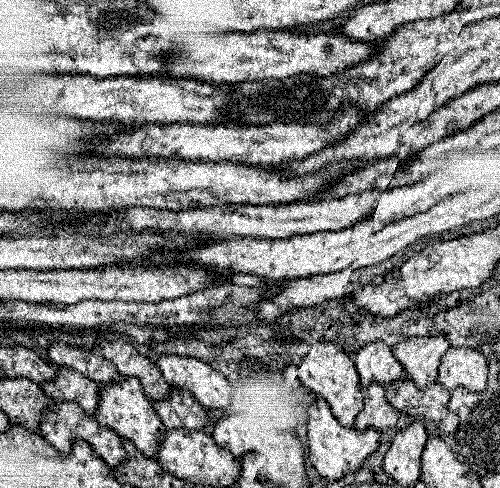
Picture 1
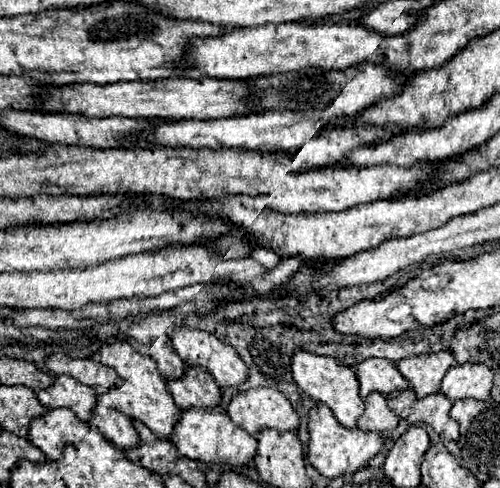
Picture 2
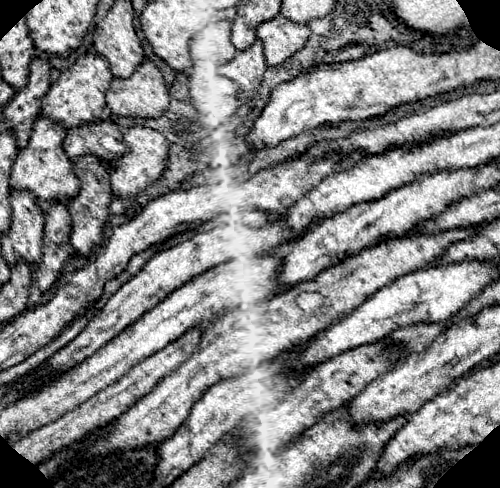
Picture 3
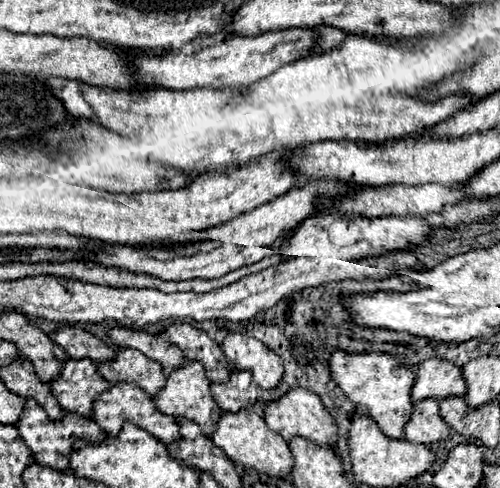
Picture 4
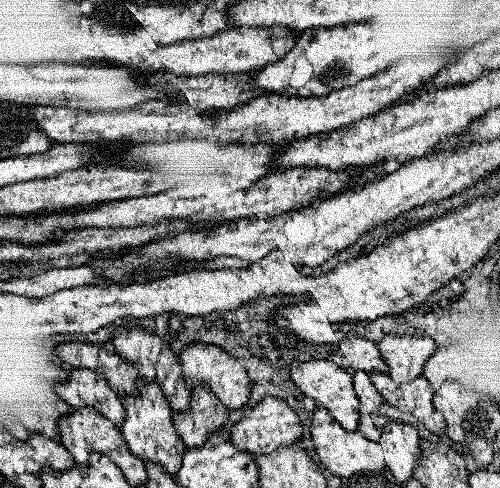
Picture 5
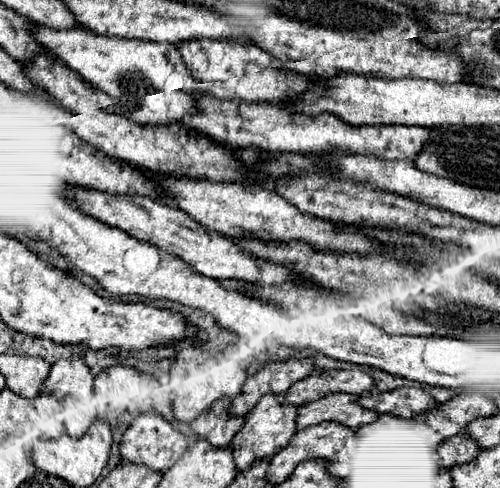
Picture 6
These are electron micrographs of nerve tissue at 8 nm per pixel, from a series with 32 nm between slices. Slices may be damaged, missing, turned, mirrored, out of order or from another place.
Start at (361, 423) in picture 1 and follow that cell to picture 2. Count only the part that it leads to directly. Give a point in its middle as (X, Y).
(378, 417)

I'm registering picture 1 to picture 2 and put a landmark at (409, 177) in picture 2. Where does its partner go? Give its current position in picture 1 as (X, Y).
(403, 165)

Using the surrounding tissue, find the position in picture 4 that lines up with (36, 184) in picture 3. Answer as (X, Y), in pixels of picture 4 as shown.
(171, 382)

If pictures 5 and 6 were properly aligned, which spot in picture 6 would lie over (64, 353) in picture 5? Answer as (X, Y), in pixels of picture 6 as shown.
(367, 382)

